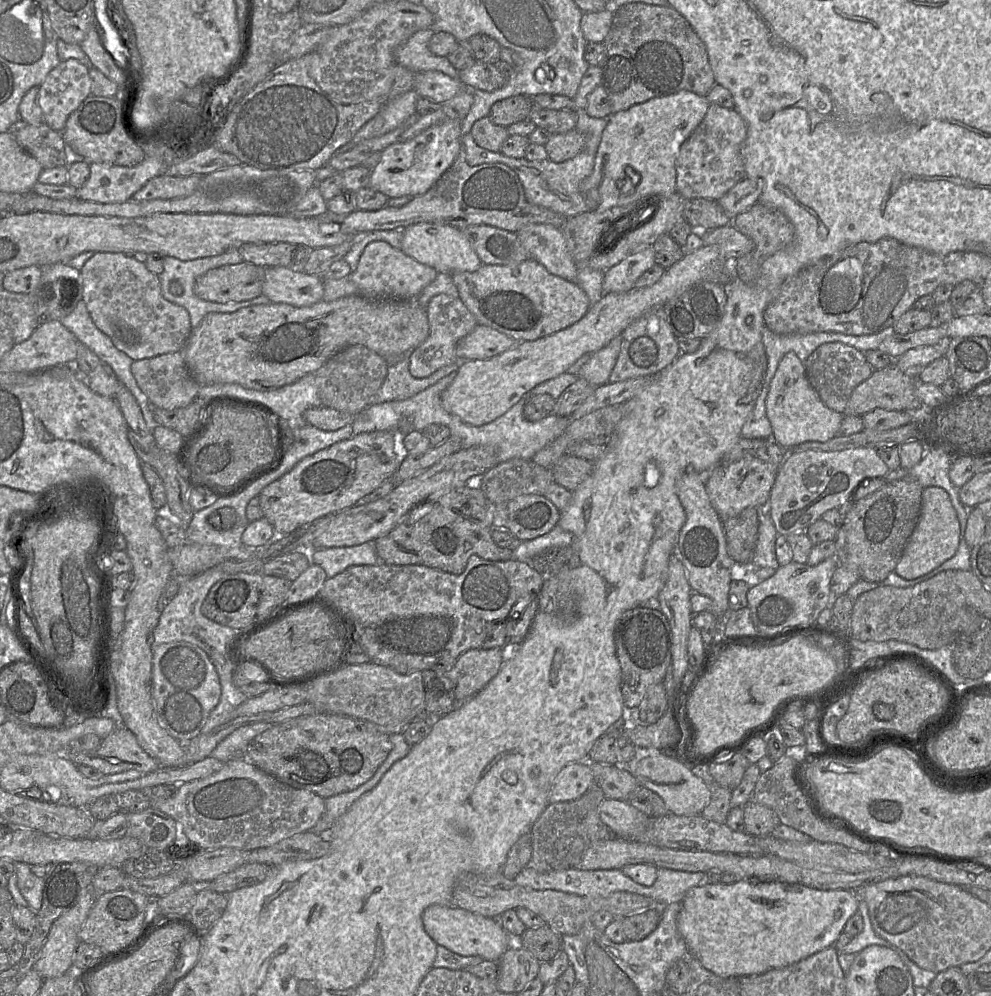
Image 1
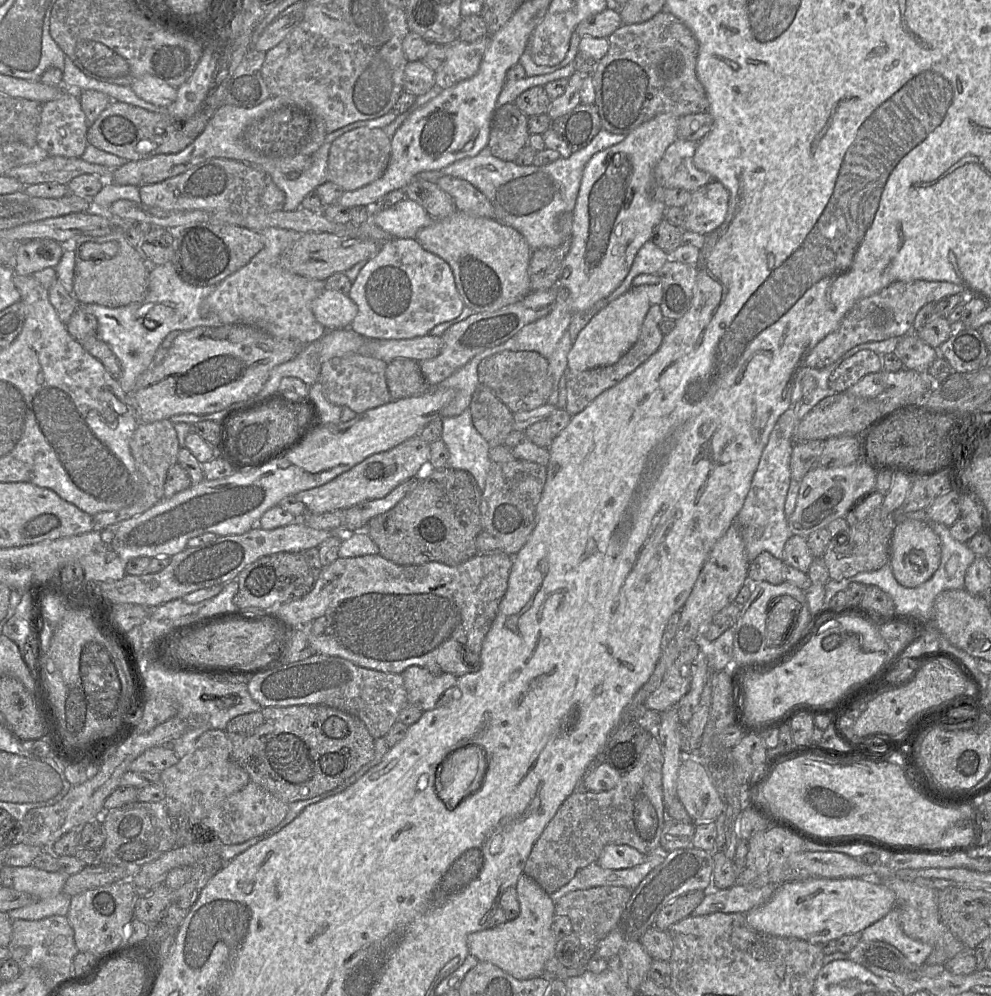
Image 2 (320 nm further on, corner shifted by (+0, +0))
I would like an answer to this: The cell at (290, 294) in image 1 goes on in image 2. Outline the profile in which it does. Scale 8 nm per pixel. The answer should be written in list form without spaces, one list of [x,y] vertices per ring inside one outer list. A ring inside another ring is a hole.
[[[329,289],[312,301],[311,309],[326,330],[349,328],[358,313],[357,305],[348,295]]]

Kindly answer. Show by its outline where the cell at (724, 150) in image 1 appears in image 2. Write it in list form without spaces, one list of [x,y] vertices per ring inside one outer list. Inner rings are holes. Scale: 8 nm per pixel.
[[[675,140],[668,146],[654,168],[654,178],[665,189],[683,189],[690,193],[715,181],[713,177],[696,168],[693,157],[699,142]]]

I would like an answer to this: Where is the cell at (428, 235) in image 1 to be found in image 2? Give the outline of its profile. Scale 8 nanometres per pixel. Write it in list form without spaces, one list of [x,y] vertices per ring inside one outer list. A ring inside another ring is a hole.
[[[407,197],[382,212],[373,214],[371,221],[394,238],[415,238],[419,230],[431,225],[435,219]]]

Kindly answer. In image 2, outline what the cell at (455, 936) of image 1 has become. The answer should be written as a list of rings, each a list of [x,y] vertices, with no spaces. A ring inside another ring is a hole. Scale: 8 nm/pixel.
[[[522,873],[515,887],[520,904],[519,916],[496,927],[470,933],[467,937],[469,954],[479,961],[494,964],[518,980],[542,977],[546,973],[545,963],[555,955],[557,941],[551,928],[555,903],[526,874]]]

